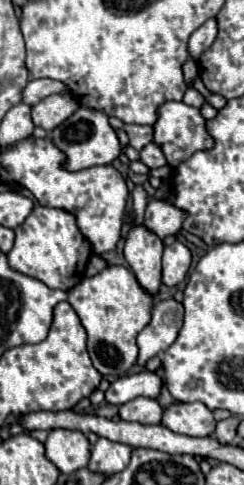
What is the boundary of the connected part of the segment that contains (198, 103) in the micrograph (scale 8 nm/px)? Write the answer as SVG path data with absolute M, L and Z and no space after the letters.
M189 87L184 93L182 101L187 105L201 108L201 106L205 103L205 98L197 90Z

